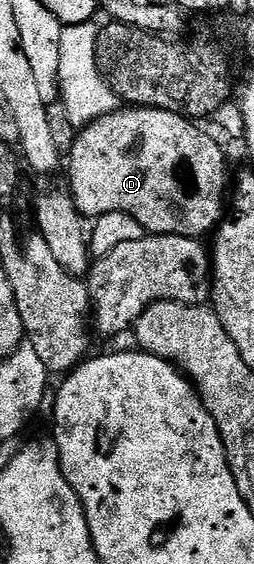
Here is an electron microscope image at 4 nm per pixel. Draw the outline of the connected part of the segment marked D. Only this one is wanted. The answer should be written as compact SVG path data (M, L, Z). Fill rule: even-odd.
M131 106L118 108L80 129L69 155L71 163L67 174L71 177L69 193L84 219L96 220L106 213L127 213L149 234L176 234L197 239L202 239L203 234L210 235L225 217L225 203L229 198L227 158L222 148L195 126L198 125L192 119L168 110Z

